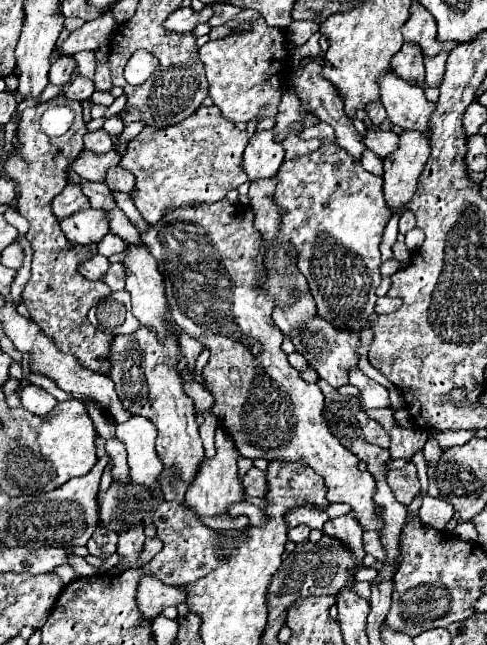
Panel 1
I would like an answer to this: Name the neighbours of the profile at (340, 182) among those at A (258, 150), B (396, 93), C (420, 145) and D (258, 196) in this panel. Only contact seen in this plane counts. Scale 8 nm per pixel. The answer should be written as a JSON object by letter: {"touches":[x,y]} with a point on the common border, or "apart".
{"A":{"touches":[279,168]},"B":"apart","C":{"touches":[384,196]},"D":{"touches":[278,209]}}

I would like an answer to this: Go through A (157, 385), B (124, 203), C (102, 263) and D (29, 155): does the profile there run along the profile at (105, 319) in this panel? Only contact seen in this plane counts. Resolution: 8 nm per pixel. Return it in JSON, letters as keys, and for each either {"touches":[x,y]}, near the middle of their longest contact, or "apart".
{"A":{"touches":[127,333]},"B":"apart","C":"apart","D":{"touches":[90,321]}}

